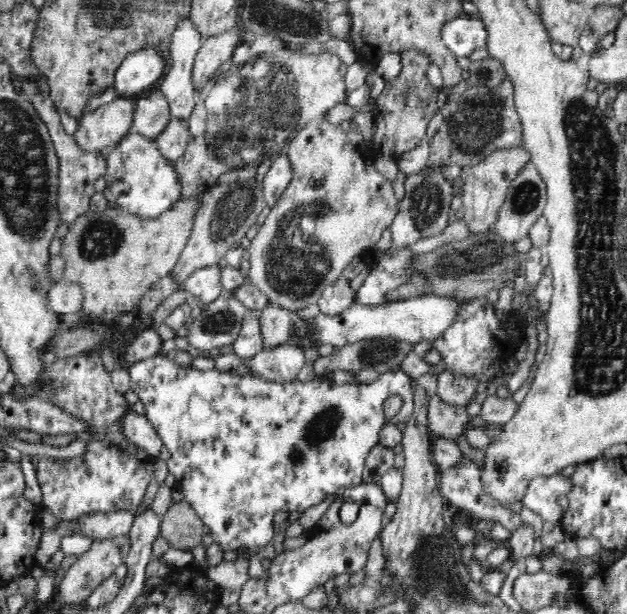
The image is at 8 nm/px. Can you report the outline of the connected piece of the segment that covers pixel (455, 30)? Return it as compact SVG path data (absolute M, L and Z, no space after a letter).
M462 16L445 26L443 39L457 57L469 57L477 49L488 47L489 30L479 17Z

